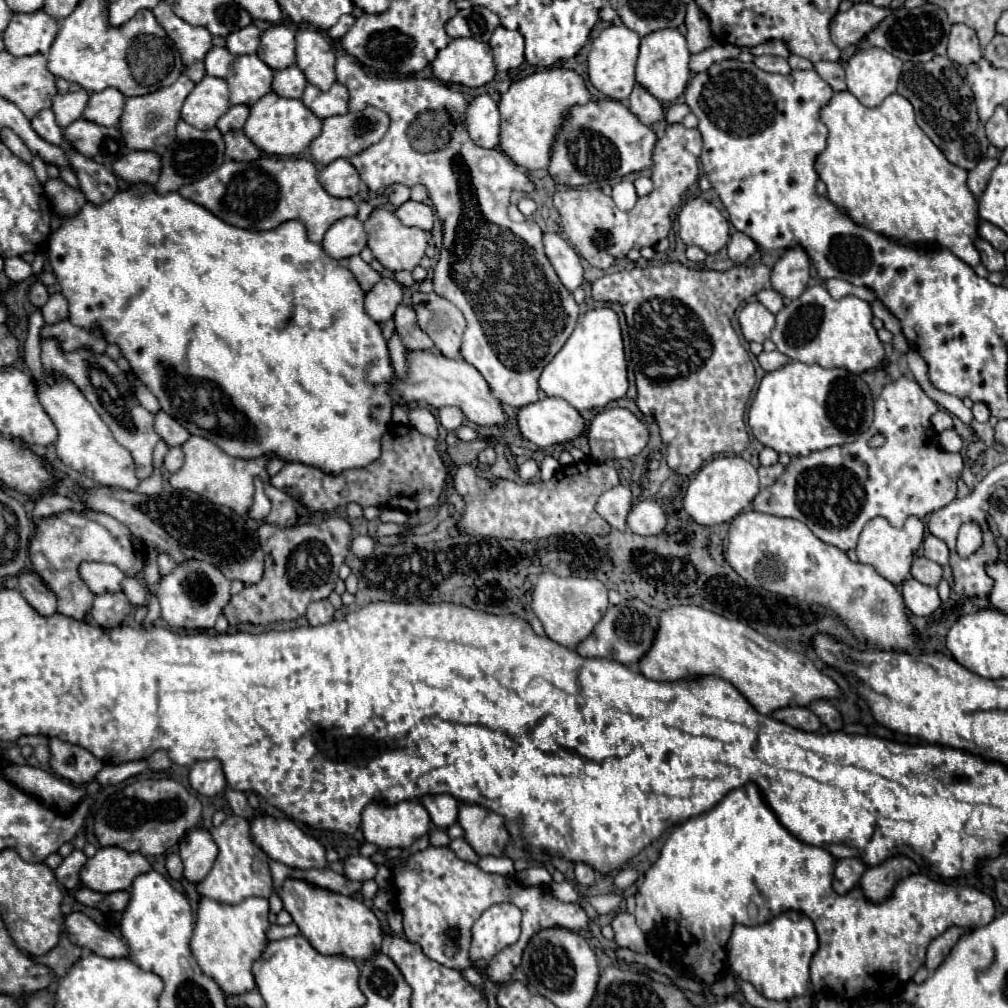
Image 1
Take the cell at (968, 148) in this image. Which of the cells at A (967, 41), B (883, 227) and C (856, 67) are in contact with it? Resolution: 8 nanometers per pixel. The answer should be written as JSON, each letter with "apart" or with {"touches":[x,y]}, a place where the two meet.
{"A":{"touches":[955,62]},"B":{"touches":[928,136]},"C":{"touches":[899,76]}}

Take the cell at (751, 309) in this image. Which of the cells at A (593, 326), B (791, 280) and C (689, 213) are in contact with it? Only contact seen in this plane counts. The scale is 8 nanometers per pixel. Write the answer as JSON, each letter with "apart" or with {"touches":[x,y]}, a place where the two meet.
{"A":"apart","B":"apart","C":"apart"}

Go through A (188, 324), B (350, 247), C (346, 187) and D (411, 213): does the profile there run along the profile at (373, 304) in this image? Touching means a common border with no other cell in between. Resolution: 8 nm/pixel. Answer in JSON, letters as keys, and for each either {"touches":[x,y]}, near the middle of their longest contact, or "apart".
{"A":{"touches":[368,314]},"B":"apart","C":"apart","D":"apart"}

